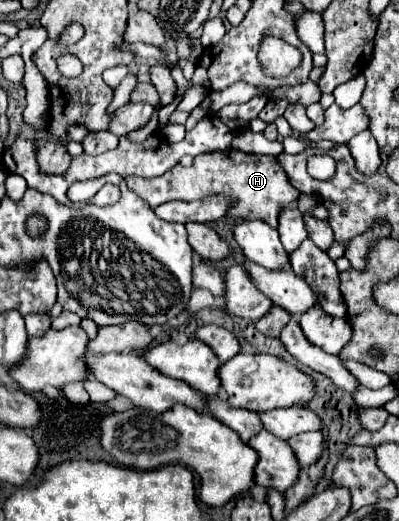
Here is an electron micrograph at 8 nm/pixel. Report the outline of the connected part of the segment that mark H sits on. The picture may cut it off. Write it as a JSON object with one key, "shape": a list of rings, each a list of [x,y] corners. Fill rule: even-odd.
{"shape":[[[237,149],[203,153],[193,159],[191,167],[177,165],[159,177],[127,177],[125,181],[129,189],[145,199],[153,209],[167,201],[193,201],[203,199],[205,195],[225,195],[233,199],[233,207],[229,207],[227,217],[243,221],[259,219],[271,227],[277,227],[281,211],[299,197],[299,191],[289,183],[277,155],[245,155]]]}

